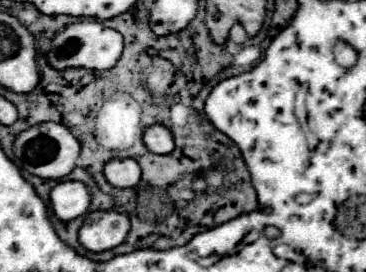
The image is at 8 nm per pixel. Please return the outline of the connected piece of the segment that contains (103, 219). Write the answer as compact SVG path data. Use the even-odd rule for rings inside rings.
M93 211L85 219L99 219L85 221L79 229L79 243L93 253L121 245L129 233L129 217L117 211Z

